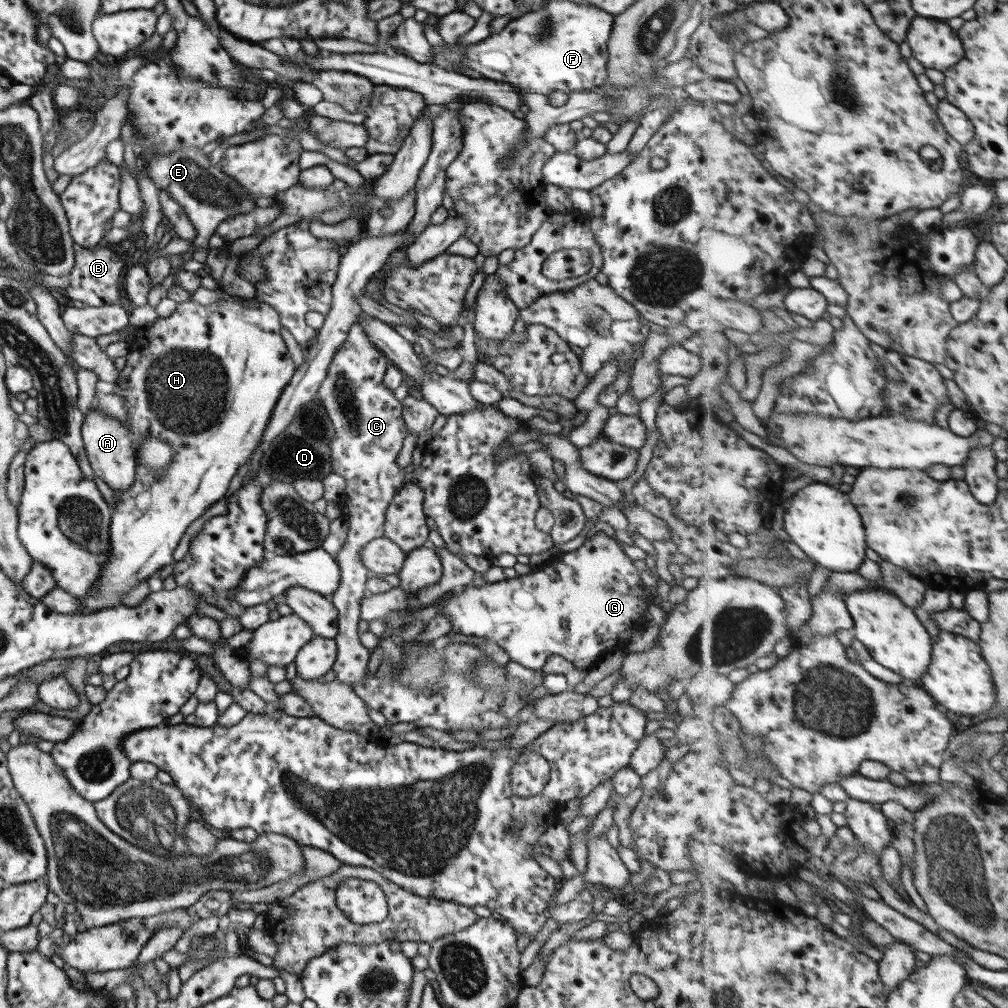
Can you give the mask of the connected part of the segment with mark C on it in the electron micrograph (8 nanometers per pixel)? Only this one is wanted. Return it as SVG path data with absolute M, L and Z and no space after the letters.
M354 323L349 328L348 336L344 345L336 352L326 378L322 380L318 388L317 397L325 407L332 426L334 427L334 440L330 444L332 451L332 469L334 473L346 479L346 486L339 508L343 512L344 518L348 522L348 532L345 544L342 546L336 558L339 565L339 586L329 597L332 605L339 611L339 632L335 637L337 644L337 657L332 670L336 673L336 681L345 683L354 689L360 680L363 680L369 663L369 654L366 647L362 646L358 635L358 623L361 619L360 602L367 592L367 580L370 572L362 565L361 549L371 540L384 536L384 523L388 505L392 502L394 495L400 488L404 487L404 469L400 468L396 462L402 442L408 434L406 422L403 418L403 402L394 396L394 390L386 388L383 382L386 368L392 364L389 358L378 349L366 335L364 327Z

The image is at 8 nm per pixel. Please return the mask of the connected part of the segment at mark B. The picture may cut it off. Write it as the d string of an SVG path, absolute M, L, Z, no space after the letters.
M103 241L94 248L84 248L75 253L75 264L71 270L70 286L62 291L67 301L79 300L86 306L108 306L120 301L120 276L125 260L111 249L110 243Z

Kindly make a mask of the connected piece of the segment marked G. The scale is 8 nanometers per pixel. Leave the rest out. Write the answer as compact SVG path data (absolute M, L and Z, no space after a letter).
M597 532L589 539L586 539L584 544L582 544L580 548L574 550L574 552L562 554L562 558L559 558L559 560L556 560L556 562L552 564L552 568L554 568L556 572L550 572L550 566L546 566L546 568L542 567L542 570L532 572L532 574L528 574L527 576L519 575L518 578L486 584L480 588L468 585L465 589L461 588L460 590L456 590L452 598L441 603L439 612L450 615L453 625L452 631L454 631L454 633L459 633L460 635L466 635L468 637L480 637L488 639L488 641L491 642L496 642L496 644L498 644L500 648L503 648L506 654L508 654L509 662L517 662L526 668L530 668L530 670L541 670L544 664L546 664L548 656L552 655L562 656L564 660L569 660L580 670L590 670L597 663L600 663L603 658L610 656L610 654L614 654L618 650L625 650L634 634L644 632L644 630L653 625L650 612L648 611L648 604L651 602L652 597L640 579L640 571L636 569L633 561L630 560L620 546L618 546L616 540L606 535L604 532Z

